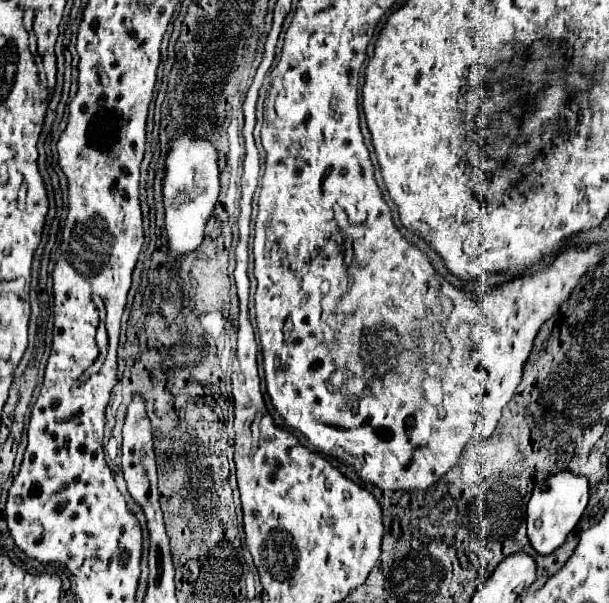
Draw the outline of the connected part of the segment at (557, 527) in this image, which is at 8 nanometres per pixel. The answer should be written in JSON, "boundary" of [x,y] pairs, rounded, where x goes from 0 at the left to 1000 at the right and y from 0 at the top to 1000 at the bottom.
{"boundary":[[[915,783],[878,806],[875,823],[865,839],[865,889],[872,905],[885,919],[911,915],[931,892],[931,886],[947,872],[961,839],[967,829],[967,803],[961,789],[947,789],[938,783]]]}

